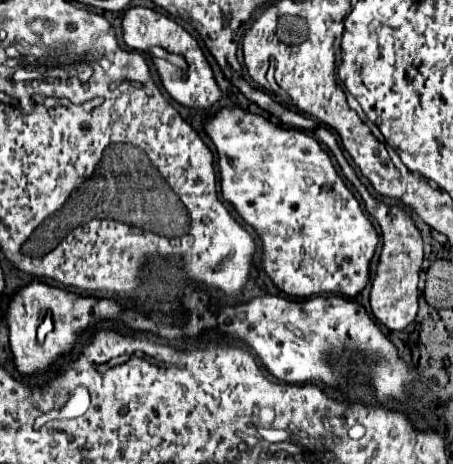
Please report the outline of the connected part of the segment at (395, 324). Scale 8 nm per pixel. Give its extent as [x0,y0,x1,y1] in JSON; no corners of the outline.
[311,124,423,330]

